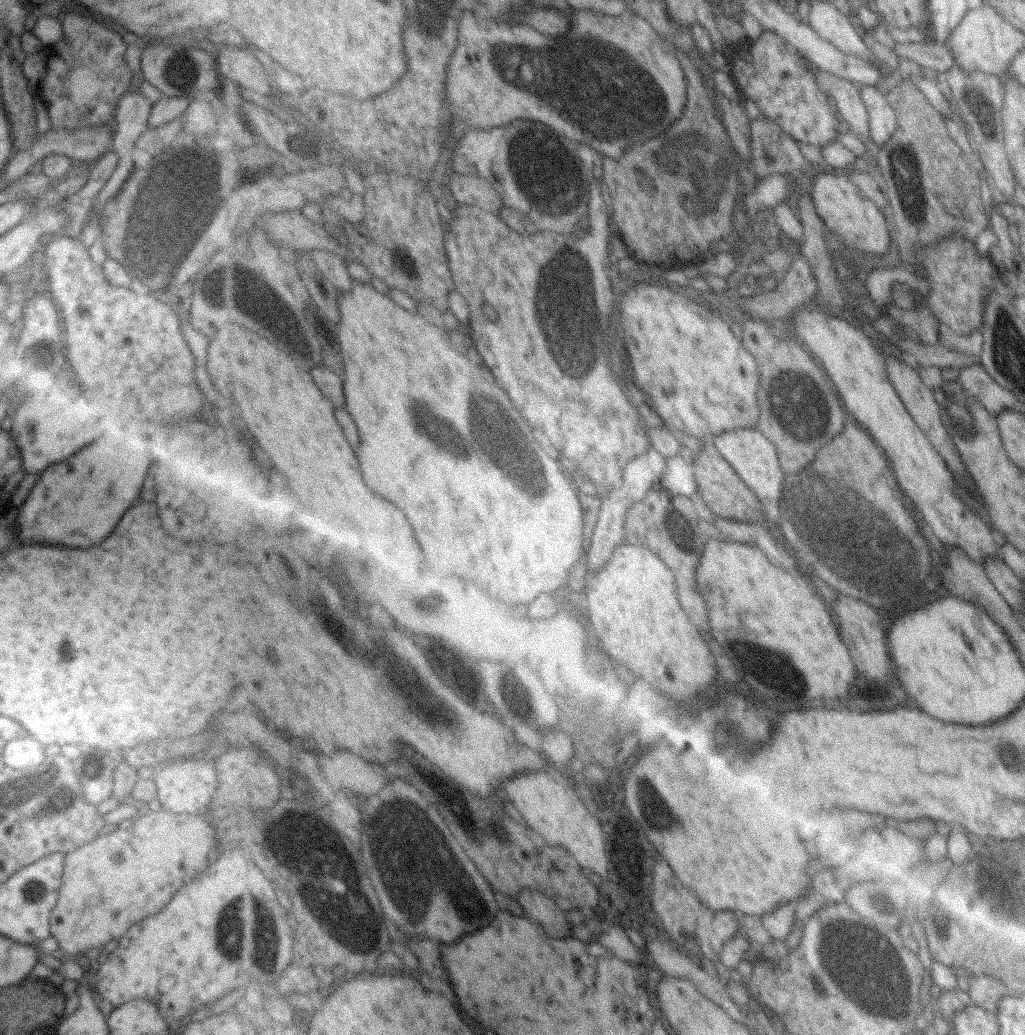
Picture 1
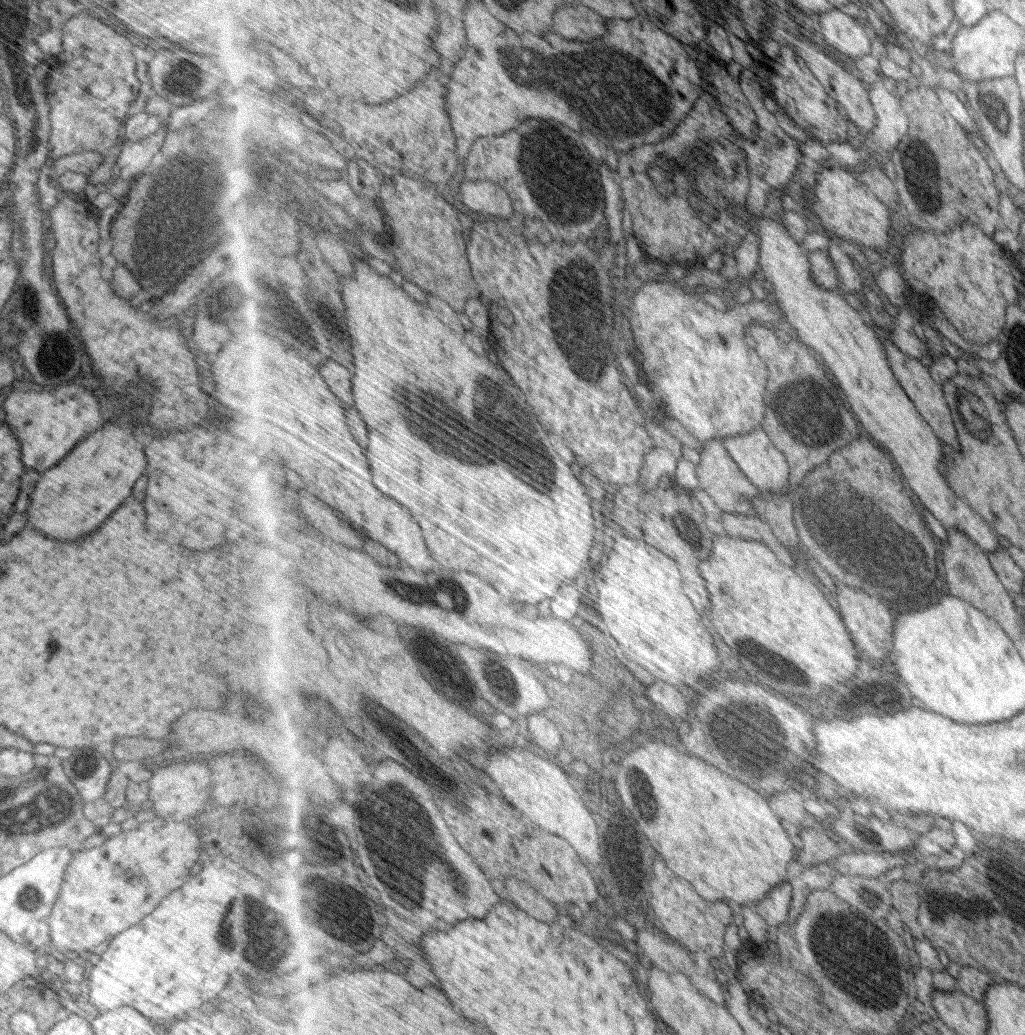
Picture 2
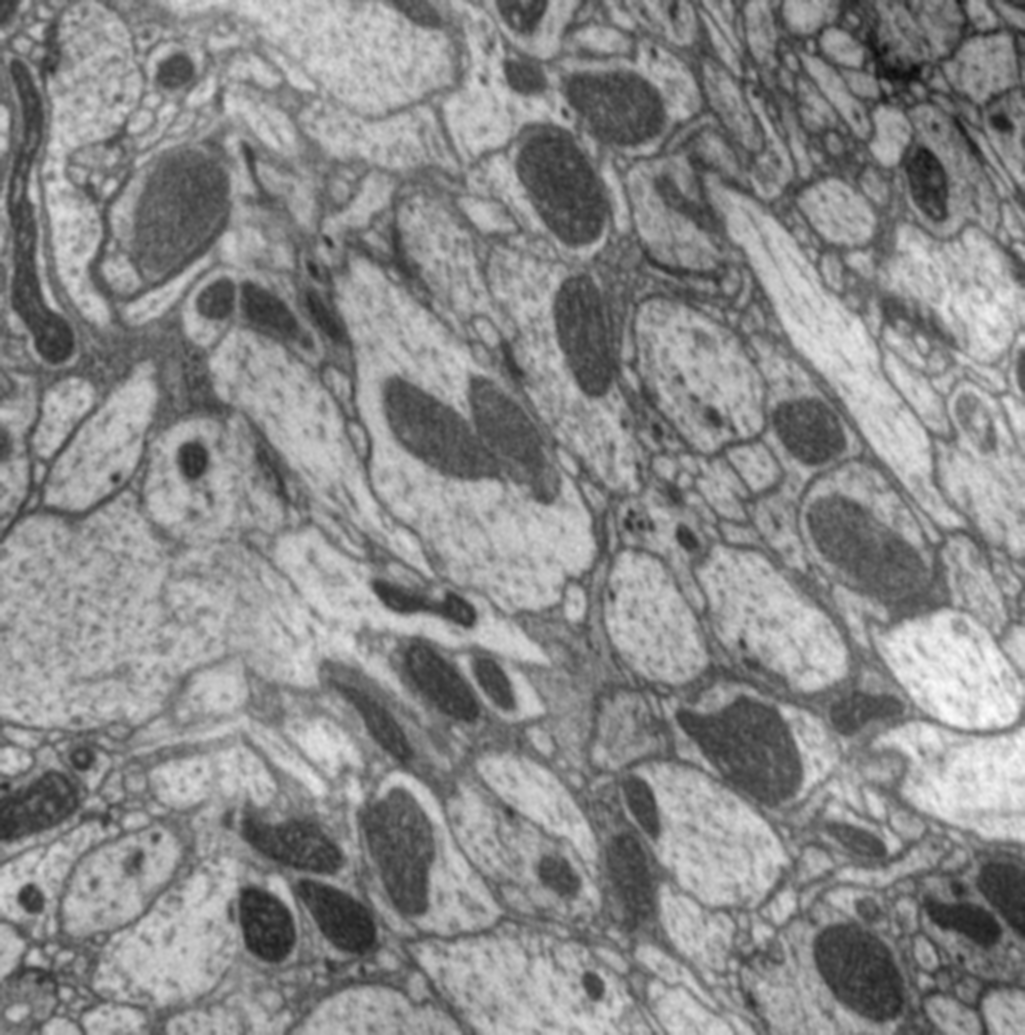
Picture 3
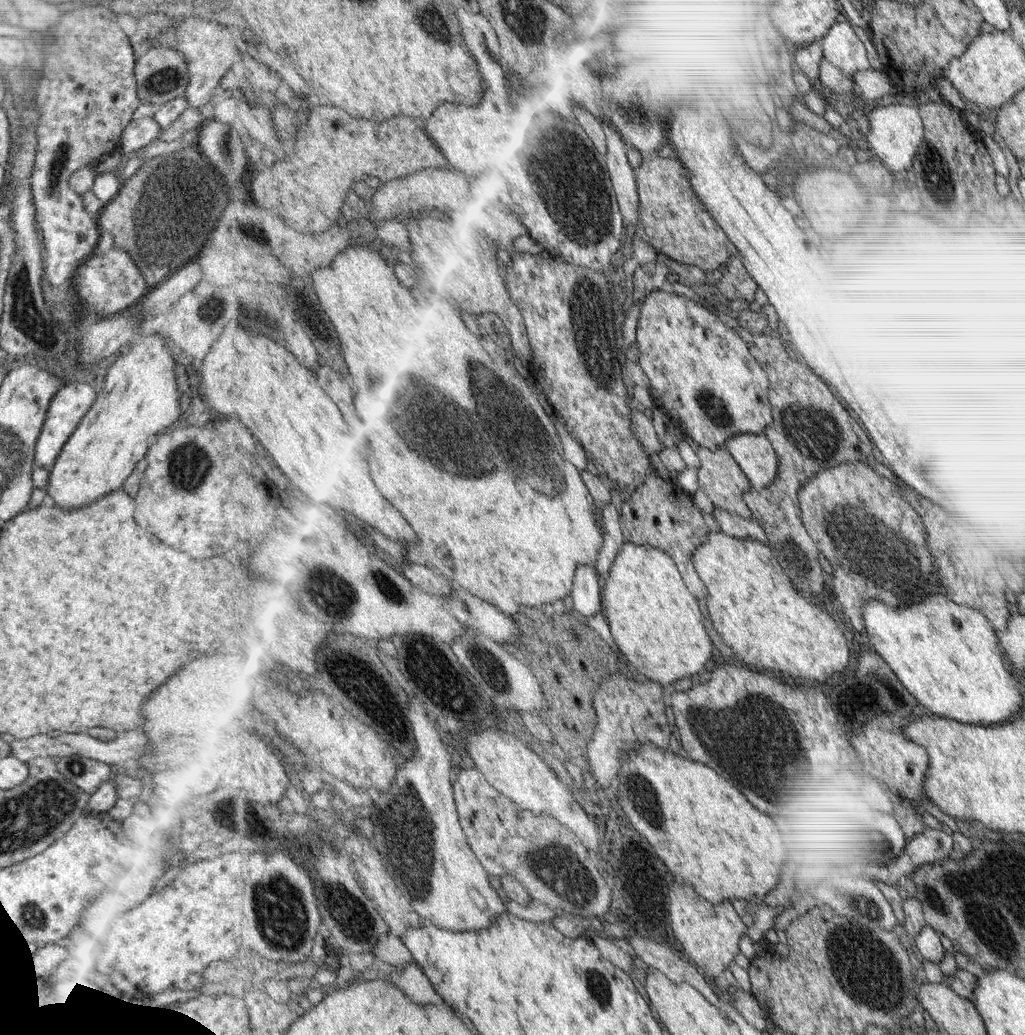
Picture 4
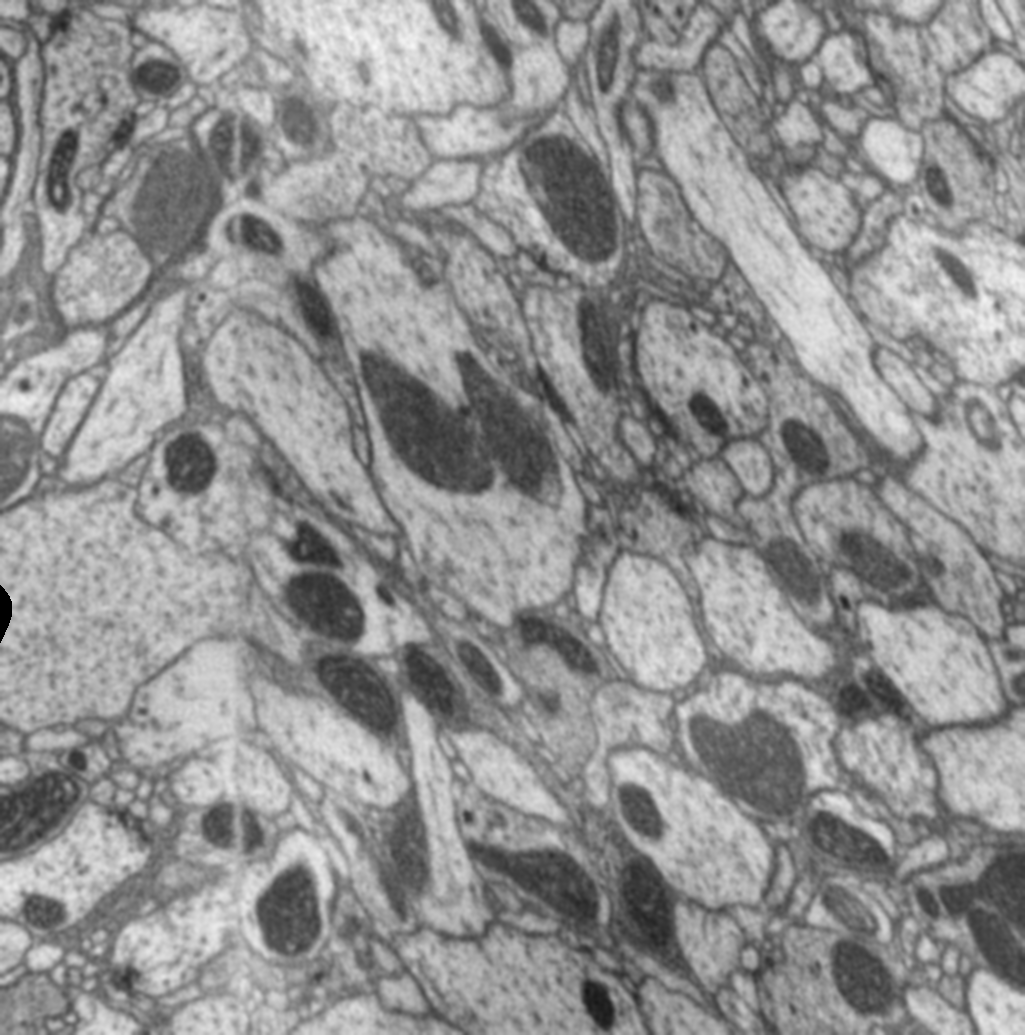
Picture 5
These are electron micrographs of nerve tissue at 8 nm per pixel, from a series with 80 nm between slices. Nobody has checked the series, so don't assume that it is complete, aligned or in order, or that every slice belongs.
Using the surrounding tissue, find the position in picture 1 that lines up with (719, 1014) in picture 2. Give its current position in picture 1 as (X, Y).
(729, 1027)

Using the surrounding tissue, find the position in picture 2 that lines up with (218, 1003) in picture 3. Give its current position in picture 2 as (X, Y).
(219, 1011)

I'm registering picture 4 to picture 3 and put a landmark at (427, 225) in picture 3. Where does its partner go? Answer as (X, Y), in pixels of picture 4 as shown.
(425, 233)

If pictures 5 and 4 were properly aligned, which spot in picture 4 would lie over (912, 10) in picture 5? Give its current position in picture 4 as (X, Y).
(916, 3)

